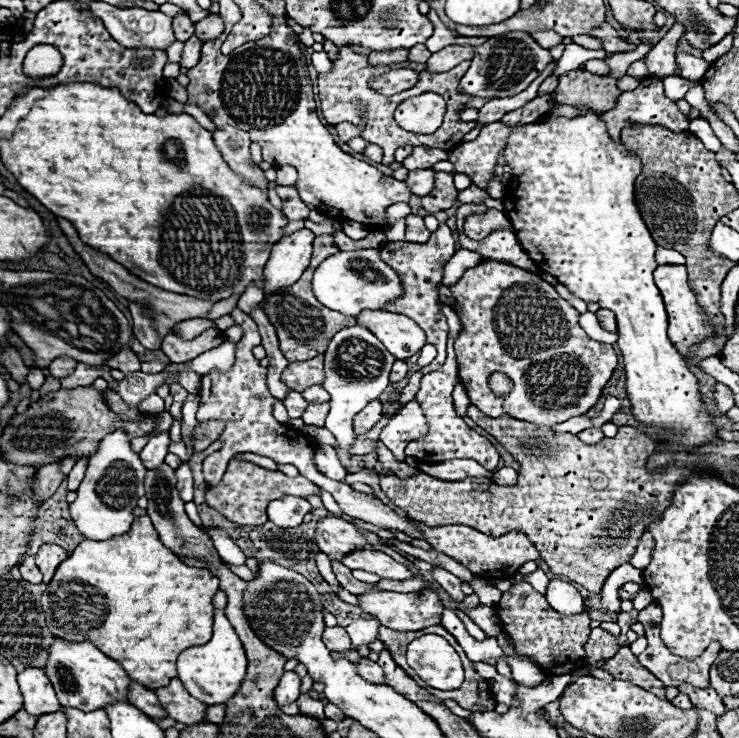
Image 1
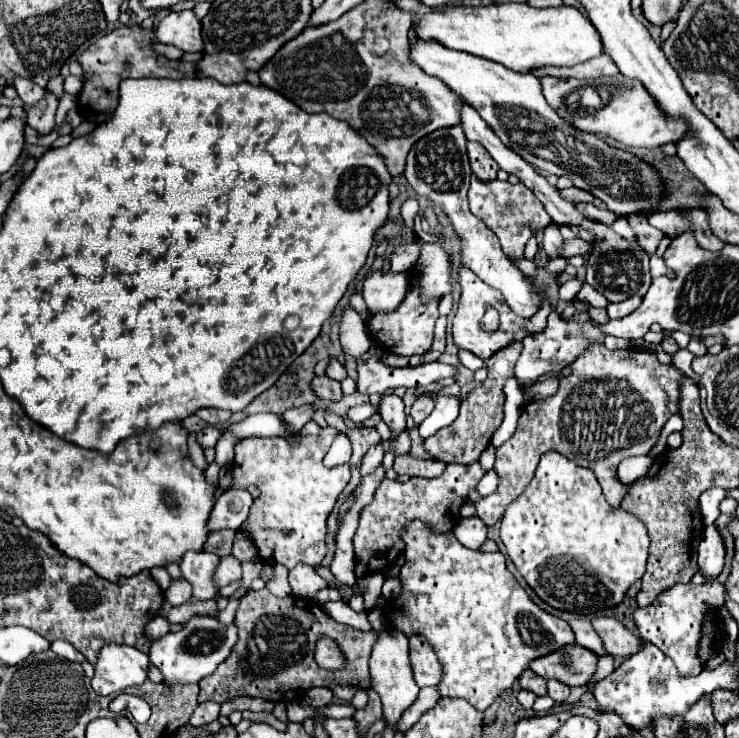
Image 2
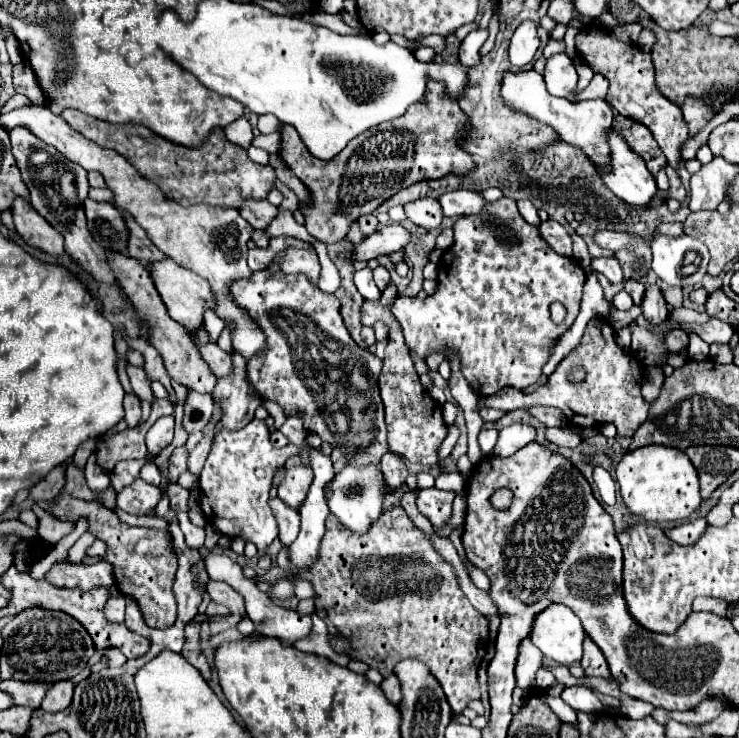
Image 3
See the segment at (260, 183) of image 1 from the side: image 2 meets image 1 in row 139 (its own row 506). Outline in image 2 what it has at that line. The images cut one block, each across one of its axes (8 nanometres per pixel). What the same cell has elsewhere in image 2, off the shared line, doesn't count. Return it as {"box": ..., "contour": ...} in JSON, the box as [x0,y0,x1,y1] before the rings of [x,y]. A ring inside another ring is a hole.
{"box":[208,490,252,530],"contour":[[[226,490],[216,500],[216,504],[210,512],[208,530],[222,530],[222,528],[238,530],[248,516],[250,504],[252,504],[250,492],[246,492],[246,490]]]}

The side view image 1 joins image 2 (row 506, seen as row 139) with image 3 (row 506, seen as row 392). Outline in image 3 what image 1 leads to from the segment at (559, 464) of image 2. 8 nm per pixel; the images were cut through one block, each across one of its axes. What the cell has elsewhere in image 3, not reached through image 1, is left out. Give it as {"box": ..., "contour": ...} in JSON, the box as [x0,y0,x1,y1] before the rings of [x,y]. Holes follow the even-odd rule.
{"box":[616,446,700,522],"contour":[[[644,446],[640,450],[626,452],[616,468],[616,480],[620,484],[620,496],[632,514],[646,522],[672,522],[684,520],[698,510],[700,482],[698,472],[686,452],[668,446]]]}

